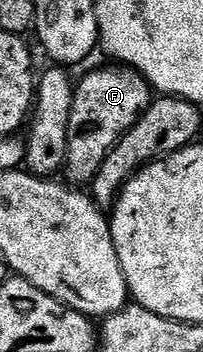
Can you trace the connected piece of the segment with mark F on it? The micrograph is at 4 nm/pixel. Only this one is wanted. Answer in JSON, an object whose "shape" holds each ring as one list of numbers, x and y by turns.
{"shape":[[124,65,109,66,113,67,87,72,81,80,76,80,73,88,71,121,67,125,67,157,63,168,64,178,73,185,92,184,107,153,115,149,127,129,139,121,141,114,155,98,149,83,138,71]]}

